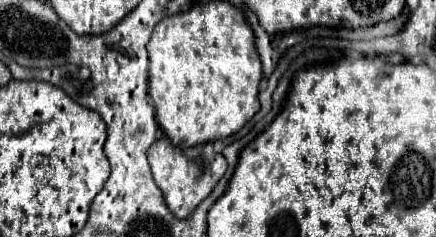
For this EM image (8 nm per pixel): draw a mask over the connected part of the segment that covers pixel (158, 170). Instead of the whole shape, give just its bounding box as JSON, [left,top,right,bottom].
[147,138,227,218]

